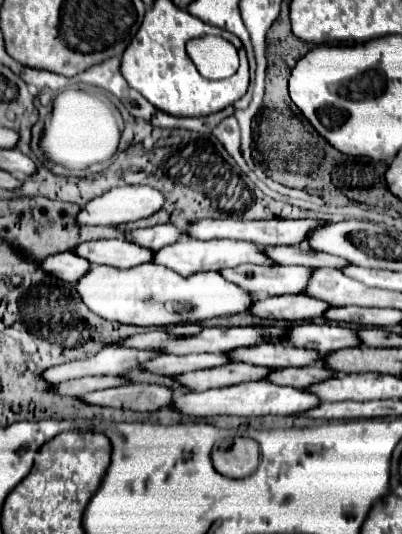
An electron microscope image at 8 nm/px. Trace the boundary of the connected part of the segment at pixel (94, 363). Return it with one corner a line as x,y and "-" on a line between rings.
132,346
128,352
98,352
90,360
54,366
44,372
44,378
48,378
50,382
66,382
72,378
98,376
98,374
124,374
132,368
138,368
142,362
148,362
158,356
162,356
162,350
150,352
150,350
138,350

